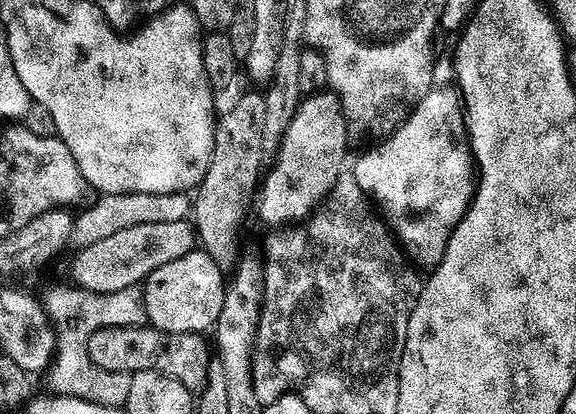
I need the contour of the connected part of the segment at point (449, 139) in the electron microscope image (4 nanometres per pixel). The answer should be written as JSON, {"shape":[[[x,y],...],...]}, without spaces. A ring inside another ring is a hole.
{"shape":[[[432,88],[430,93],[416,105],[414,111],[407,116],[406,121],[391,134],[384,137],[372,149],[367,149],[355,161],[353,176],[357,187],[367,196],[378,210],[387,228],[395,234],[400,246],[405,250],[410,262],[419,271],[430,271],[436,269],[445,255],[445,247],[449,243],[449,235],[454,231],[464,211],[467,209],[468,198],[455,197],[451,205],[446,205],[443,200],[447,193],[455,189],[455,172],[463,173],[469,165],[469,157],[466,152],[458,153],[455,150],[455,128],[461,125],[461,98],[454,88],[439,89]],[[419,193],[423,201],[411,201],[411,196]]]}

